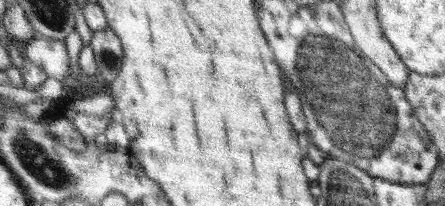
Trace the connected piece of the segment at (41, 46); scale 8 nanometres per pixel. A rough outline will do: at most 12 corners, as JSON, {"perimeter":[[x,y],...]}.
{"perimeter":[[40,36],[24,55],[60,81],[72,74],[64,41]]}

